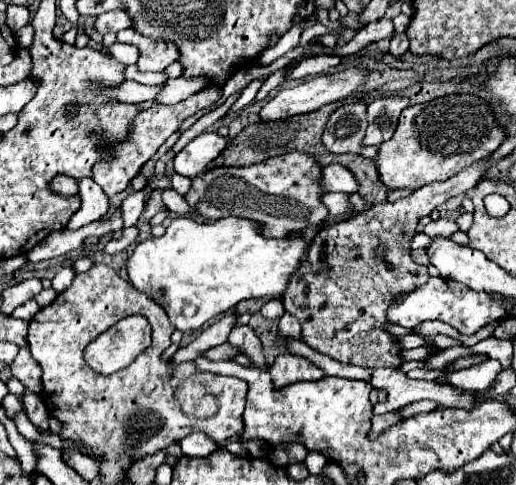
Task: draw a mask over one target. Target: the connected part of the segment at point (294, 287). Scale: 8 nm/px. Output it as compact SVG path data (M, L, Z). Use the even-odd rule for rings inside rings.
M474 163L452 179L430 183L400 199L410 203L378 203L344 221L322 227L312 241L308 261L292 275L286 295L282 295L284 309L302 325L302 339L342 363L370 369L400 367L396 337L382 331L382 325L386 323L386 303L390 303L394 291L414 291L428 281L426 267L410 259L410 239L418 229L418 219L430 215L450 197L468 193L482 173L484 169Z

